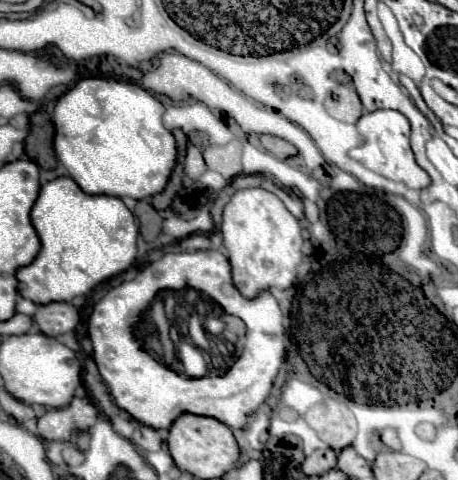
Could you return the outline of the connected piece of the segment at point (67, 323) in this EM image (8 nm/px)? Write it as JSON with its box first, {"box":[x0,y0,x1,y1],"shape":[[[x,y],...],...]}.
{"box":[33,301,79,335],"shape":[[[55,301],[47,305],[39,305],[37,313],[33,315],[39,331],[45,335],[63,335],[67,331],[73,331],[79,323],[79,313],[77,307],[65,301]]]}

